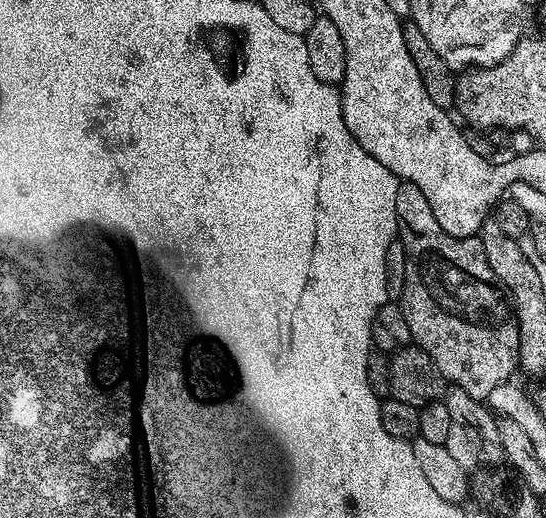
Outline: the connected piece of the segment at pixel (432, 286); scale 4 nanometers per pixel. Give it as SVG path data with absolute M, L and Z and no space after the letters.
M402 181L398 185L397 191L395 192L395 216L397 217L399 240L404 244L405 251L407 252L407 276L405 277L405 283L399 295L399 305L405 312L407 334L413 337L410 339L416 345L429 353L431 360L435 360L435 364L439 368L441 375L445 378L446 383L452 384L458 390L467 392L472 398L488 399L489 393L493 389L499 388L499 384L508 382L514 377L513 369L516 371L519 366L517 358L519 356L520 340L517 313L513 311L513 304L505 287L501 285L501 281L497 279L495 272L491 272L491 264L487 264L485 245L481 242L480 237L477 236L472 238L456 238L447 232L443 232L443 228L431 208L431 204L427 204L427 196L423 196L423 192L419 192L419 188L413 182Z

